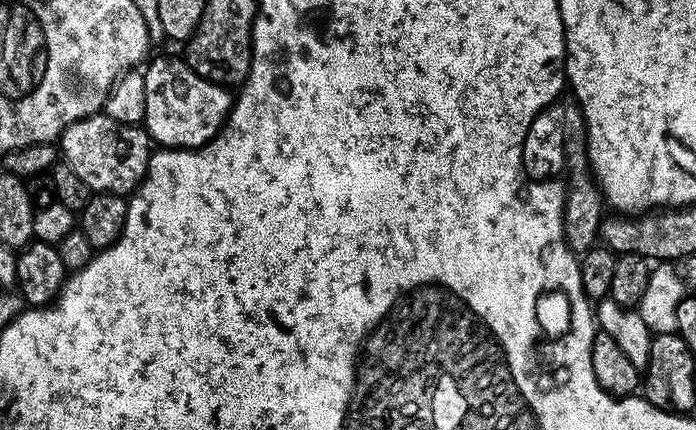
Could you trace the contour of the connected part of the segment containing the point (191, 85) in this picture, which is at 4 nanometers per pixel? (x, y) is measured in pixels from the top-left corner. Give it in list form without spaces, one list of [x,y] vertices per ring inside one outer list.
[[[160,56],[149,59],[143,69],[146,82],[146,114],[142,127],[161,149],[191,150],[209,144],[224,127],[234,96],[225,85],[202,78],[183,59]]]

